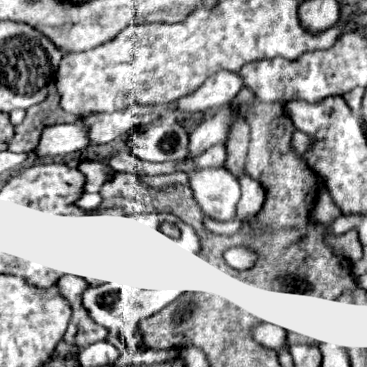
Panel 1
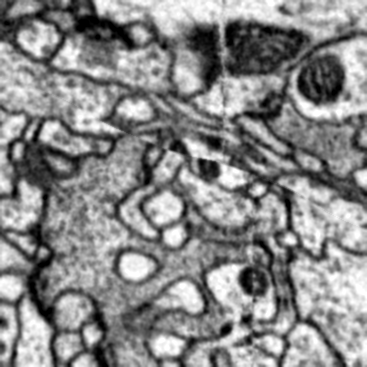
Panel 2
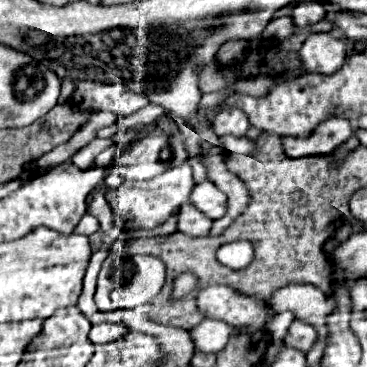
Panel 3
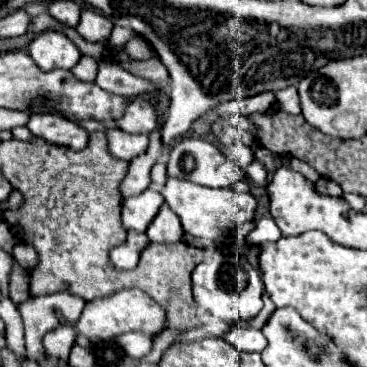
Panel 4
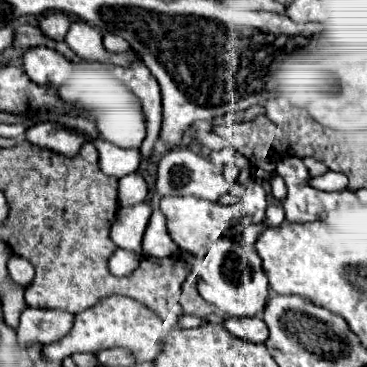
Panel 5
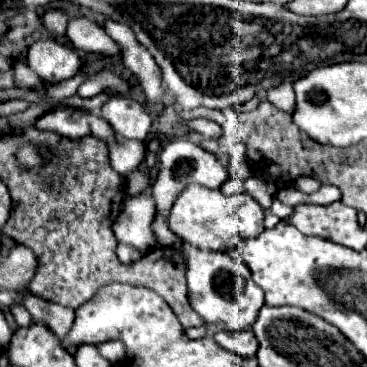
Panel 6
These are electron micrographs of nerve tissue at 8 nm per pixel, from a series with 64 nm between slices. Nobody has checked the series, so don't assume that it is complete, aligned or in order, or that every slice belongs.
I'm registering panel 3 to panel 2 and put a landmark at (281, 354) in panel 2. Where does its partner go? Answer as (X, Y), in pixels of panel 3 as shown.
(90, 342)

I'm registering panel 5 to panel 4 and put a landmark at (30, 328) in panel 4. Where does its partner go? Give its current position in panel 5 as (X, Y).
(24, 339)

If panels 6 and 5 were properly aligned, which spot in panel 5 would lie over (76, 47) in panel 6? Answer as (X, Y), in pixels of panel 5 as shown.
(70, 58)

